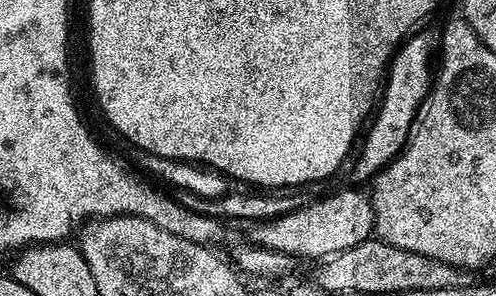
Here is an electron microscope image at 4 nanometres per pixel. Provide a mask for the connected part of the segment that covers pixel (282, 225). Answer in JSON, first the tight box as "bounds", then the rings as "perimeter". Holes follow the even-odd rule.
{"bounds":[249,191,375,261],"perimeter":[[[338,191],[323,199],[303,202],[294,211],[284,213],[275,219],[260,219],[249,224],[249,242],[256,247],[272,249],[298,259],[322,261],[331,255],[344,253],[352,245],[371,238],[375,234],[374,210],[370,196],[363,191]],[[298,258],[298,259],[297,259]]]}

